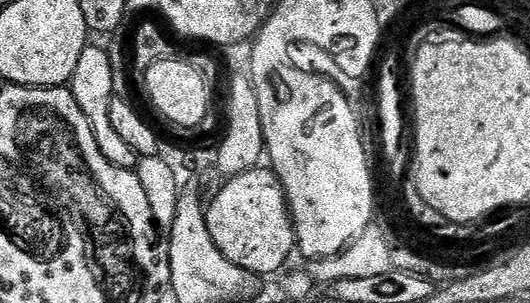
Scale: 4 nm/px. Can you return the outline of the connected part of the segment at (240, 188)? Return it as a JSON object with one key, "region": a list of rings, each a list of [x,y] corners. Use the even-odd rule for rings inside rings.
{"region":[[[255,168],[229,177],[225,186],[213,196],[206,206],[206,224],[218,252],[261,276],[283,271],[292,250],[297,249],[296,229],[292,226],[292,216],[288,213],[288,198],[284,195],[282,184],[276,179],[271,168]]]}

